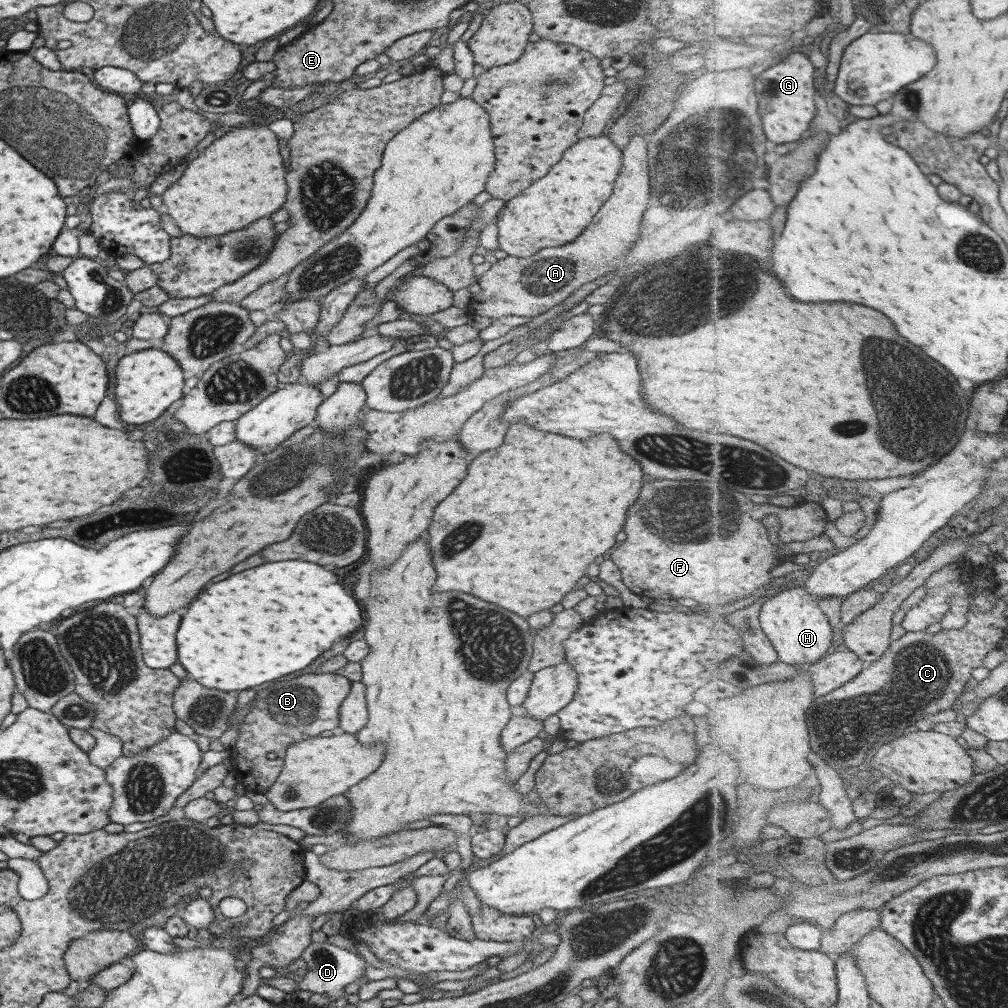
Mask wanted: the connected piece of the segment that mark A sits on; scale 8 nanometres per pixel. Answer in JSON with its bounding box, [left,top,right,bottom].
[468,134,650,318]

